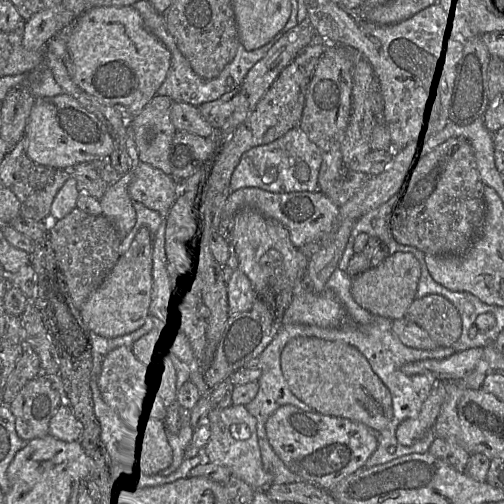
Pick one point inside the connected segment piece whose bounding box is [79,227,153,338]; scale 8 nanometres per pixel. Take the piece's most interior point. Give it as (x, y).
(120, 305)

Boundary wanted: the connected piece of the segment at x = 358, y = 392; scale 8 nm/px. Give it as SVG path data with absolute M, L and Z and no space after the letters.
M299 336L281 353L281 370L292 393L316 412L360 422L373 431L385 429L393 418L392 396L366 357L341 341Z

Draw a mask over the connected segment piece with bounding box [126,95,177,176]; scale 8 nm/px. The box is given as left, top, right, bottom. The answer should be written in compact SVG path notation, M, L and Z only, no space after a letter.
M155 95L129 123L134 133L139 162L171 176L170 148L177 131L170 112L174 101Z

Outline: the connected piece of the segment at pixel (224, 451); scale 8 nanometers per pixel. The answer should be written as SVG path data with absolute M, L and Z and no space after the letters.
M245 405L214 408L208 413L211 437L205 453L208 461L227 466L233 476L243 480L255 490L266 490L272 484L272 476L263 468L256 432L257 420Z

